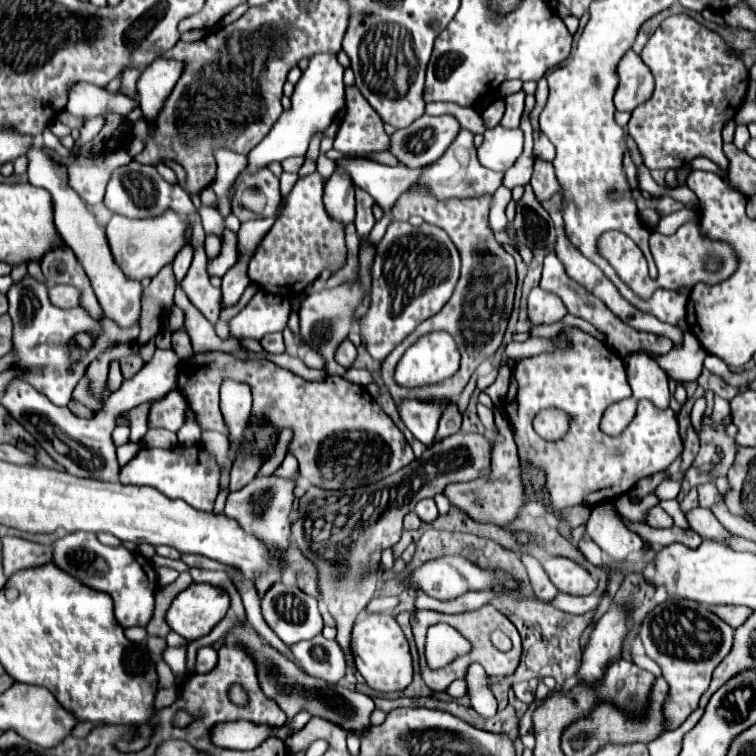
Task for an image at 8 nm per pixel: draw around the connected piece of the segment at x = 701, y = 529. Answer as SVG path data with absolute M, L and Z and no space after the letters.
M693 508L685 512L685 518L689 522L689 528L695 530L701 538L709 538L709 540L717 540L727 544L733 534L729 530L723 528L723 524L715 518L715 514L711 514L711 510L707 508Z

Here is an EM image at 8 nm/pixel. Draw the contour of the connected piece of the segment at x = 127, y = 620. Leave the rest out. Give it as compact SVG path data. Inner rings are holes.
M71 532L53 544L53 562L85 586L107 592L115 602L115 618L123 628L131 626L147 626L155 608L155 588L157 588L157 572L155 568L139 554L129 552L123 546L103 546L95 534L87 532Z

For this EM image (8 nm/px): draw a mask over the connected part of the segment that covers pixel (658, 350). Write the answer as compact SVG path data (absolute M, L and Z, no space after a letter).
M549 252L547 256L545 256L545 264L543 264L543 278L541 278L541 288L545 290L545 292L551 292L551 294L555 294L555 296L559 296L561 298L561 302L565 304L565 308L567 308L567 312L569 314L573 314L573 316L577 316L577 318L583 318L583 320L587 320L587 322L591 322L599 332L603 332L605 336L607 336L607 346L611 346L619 356L627 356L627 354L633 354L633 352L637 352L637 350L641 350L641 348L645 348L645 350L651 350L651 352L655 352L655 354L667 354L671 348L673 348L673 342L669 340L669 338L665 338L665 336L657 336L657 334L647 334L647 332L639 332L639 330L635 330L635 328L631 328L631 326L627 326L627 324L623 324L623 320L621 318L617 318L599 298L595 298L595 296L591 296L583 286L579 286L577 282L573 282L567 274L565 274L565 270L563 270L563 264L559 262L559 258L555 256L555 252Z

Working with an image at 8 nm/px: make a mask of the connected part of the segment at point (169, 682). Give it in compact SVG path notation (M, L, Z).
M159 660L157 670L159 670L159 688L173 688L175 686L175 676L173 676L171 668L163 660Z

